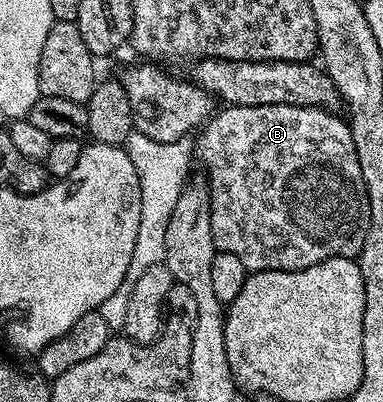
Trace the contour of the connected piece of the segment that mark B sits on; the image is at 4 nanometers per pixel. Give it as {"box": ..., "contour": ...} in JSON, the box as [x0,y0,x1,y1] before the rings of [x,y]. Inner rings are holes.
{"box":[196,105,367,271],"contour":[[[232,105],[219,108],[197,137],[196,157],[206,168],[217,252],[240,255],[248,271],[296,271],[324,259],[358,257],[367,229],[366,189],[350,129],[338,113],[291,105]]]}

